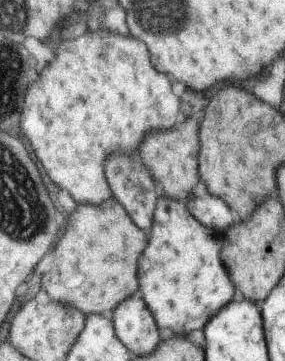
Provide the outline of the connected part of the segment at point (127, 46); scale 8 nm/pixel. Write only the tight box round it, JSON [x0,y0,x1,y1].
[21,30,181,206]

